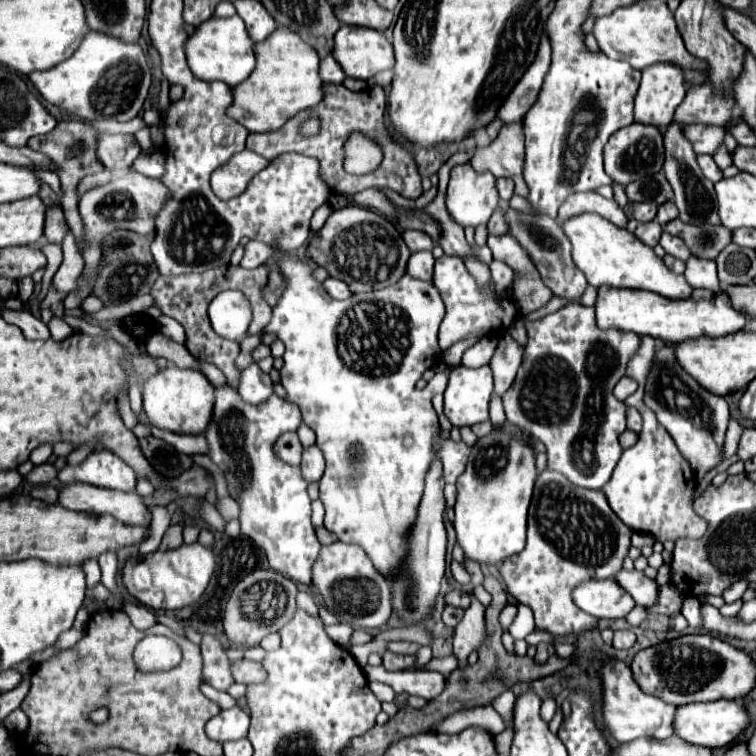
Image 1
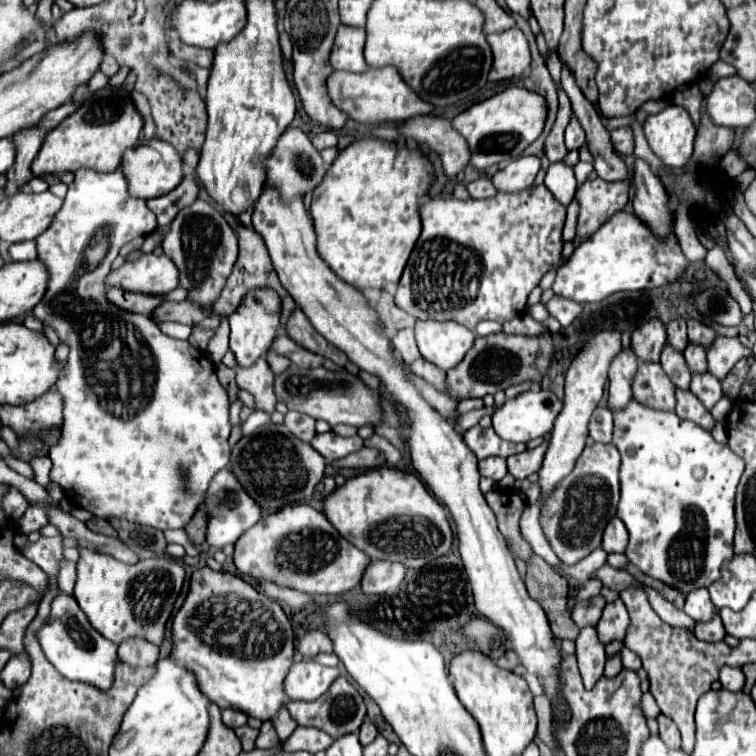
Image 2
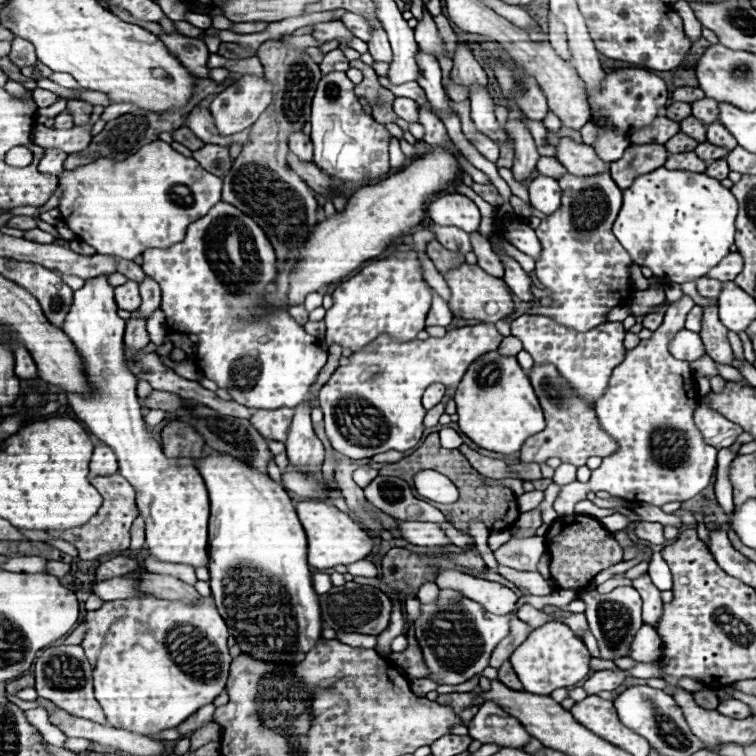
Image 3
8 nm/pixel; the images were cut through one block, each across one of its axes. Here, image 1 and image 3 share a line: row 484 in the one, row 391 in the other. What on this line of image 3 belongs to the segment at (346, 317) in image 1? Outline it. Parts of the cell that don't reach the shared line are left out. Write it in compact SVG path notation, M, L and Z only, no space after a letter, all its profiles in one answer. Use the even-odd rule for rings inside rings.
M494 324L464 326L446 332L444 338L404 344L394 342L386 334L378 336L364 350L354 352L350 364L340 366L320 390L318 400L332 448L354 460L372 458L388 450L404 452L414 448L424 432L426 410L420 404L424 390L434 382L456 388L468 366L478 356L496 350L502 338Z

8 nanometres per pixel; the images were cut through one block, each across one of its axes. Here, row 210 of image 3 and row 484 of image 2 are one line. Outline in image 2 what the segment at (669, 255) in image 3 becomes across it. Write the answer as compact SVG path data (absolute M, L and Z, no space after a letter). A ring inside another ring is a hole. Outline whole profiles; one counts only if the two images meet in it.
M636 398L614 412L612 444L622 456L618 518L630 534L626 548L628 560L644 574L676 586L684 594L694 588L708 588L720 578L722 564L734 556L734 494L744 472L744 460L726 444L716 442L708 430L700 430L694 422L676 418L676 412L648 408L642 402L636 402Z

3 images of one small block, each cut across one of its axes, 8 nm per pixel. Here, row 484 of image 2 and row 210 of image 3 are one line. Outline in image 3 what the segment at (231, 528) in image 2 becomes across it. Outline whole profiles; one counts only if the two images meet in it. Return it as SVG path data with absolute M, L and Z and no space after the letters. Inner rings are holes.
M222 200L208 212L208 216L202 216L188 226L180 244L174 244L172 248L148 248L142 258L142 270L162 288L162 310L168 328L172 332L196 334L200 338L196 364L208 380L214 380L218 388L228 390L238 404L258 410L292 408L306 398L308 388L326 364L328 352L322 350L320 342L306 334L284 310L272 310L262 316L250 314L250 310L262 302L266 284L276 276L274 248L268 244L264 230L250 216Z

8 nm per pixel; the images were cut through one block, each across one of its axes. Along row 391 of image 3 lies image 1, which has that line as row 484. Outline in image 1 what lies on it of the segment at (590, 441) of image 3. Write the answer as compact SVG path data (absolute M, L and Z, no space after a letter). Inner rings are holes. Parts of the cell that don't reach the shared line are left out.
M544 470L542 474L538 474L534 484L534 494L528 512L526 548L520 554L508 558L508 562L502 562L500 574L508 586L508 592L520 604L532 608L536 628L546 630L550 634L572 634L592 630L596 628L598 618L592 618L590 614L584 614L578 606L574 606L570 594L576 582L582 582L584 578L612 578L612 574L616 574L616 570L622 568L622 560L630 548L630 536L632 530L624 526L620 518L616 518L616 514L606 502L606 496L600 490L586 490L572 486L572 482L568 482L562 474Z

